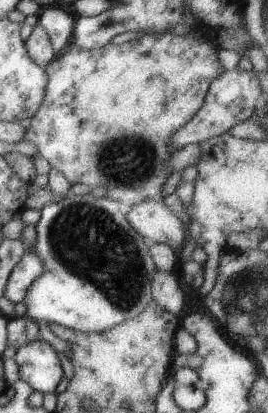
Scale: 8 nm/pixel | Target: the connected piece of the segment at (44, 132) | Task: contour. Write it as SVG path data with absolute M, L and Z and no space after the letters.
M170 33L144 34L140 39L132 39L122 44L113 45L108 43L104 47L94 49L84 49L71 45L66 52L55 56L45 67L48 74L46 97L44 97L36 115L31 117L30 127L26 129L23 140L34 143L36 149L38 149L37 155L44 157L51 167L56 167L58 171L62 171L71 184L85 183L92 188L104 187L108 191L107 196L110 199L117 200L125 213L130 210L130 207L146 199L158 200L160 193L162 193L162 187L169 177L169 175L166 175L166 171L168 171L166 165L172 159L172 152L170 151L172 135L184 123L188 123L195 113L198 113L198 110L203 106L210 84L224 71L222 63L218 60L218 51L219 49L213 41Z

